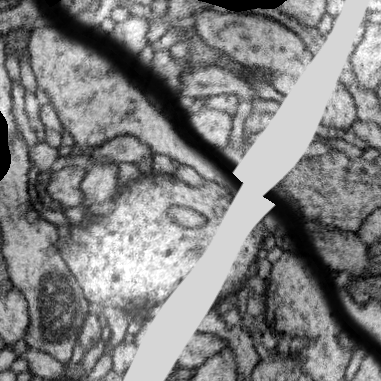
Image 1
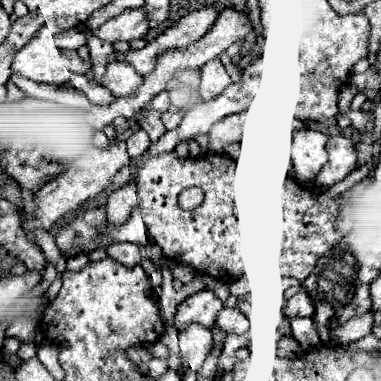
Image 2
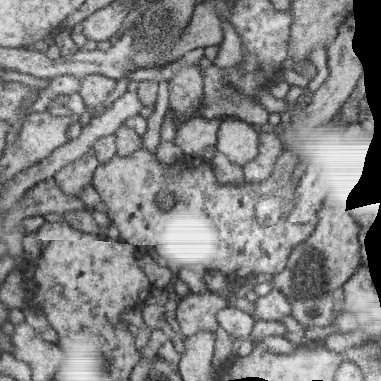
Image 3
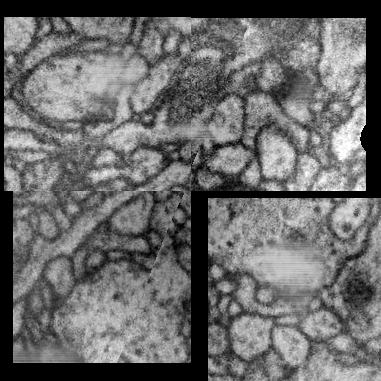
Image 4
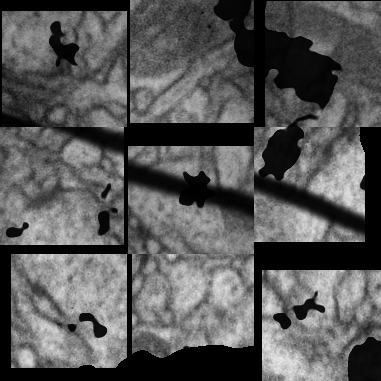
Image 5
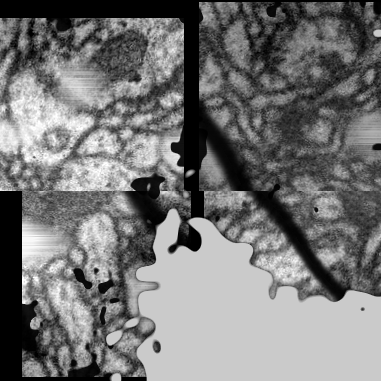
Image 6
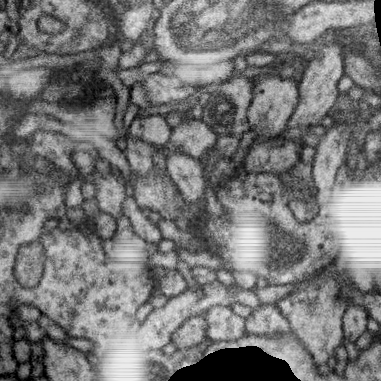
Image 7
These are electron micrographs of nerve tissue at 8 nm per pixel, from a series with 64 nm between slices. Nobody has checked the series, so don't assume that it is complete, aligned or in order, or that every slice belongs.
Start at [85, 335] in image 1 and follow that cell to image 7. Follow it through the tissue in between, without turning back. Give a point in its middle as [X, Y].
[268, 321]

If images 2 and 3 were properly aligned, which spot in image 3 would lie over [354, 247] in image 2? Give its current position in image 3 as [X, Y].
[321, 240]

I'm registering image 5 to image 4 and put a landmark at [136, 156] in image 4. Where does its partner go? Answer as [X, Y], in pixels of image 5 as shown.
[89, 117]

